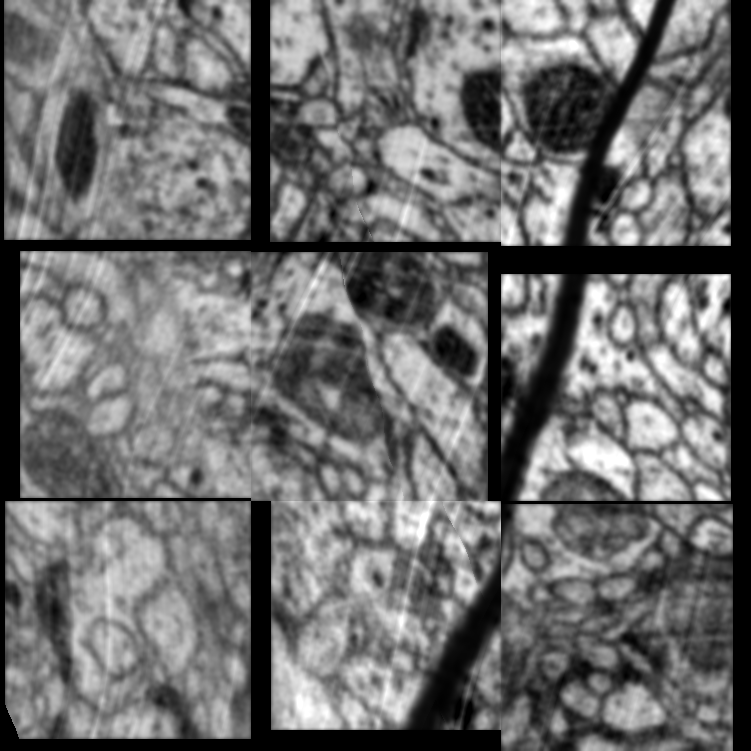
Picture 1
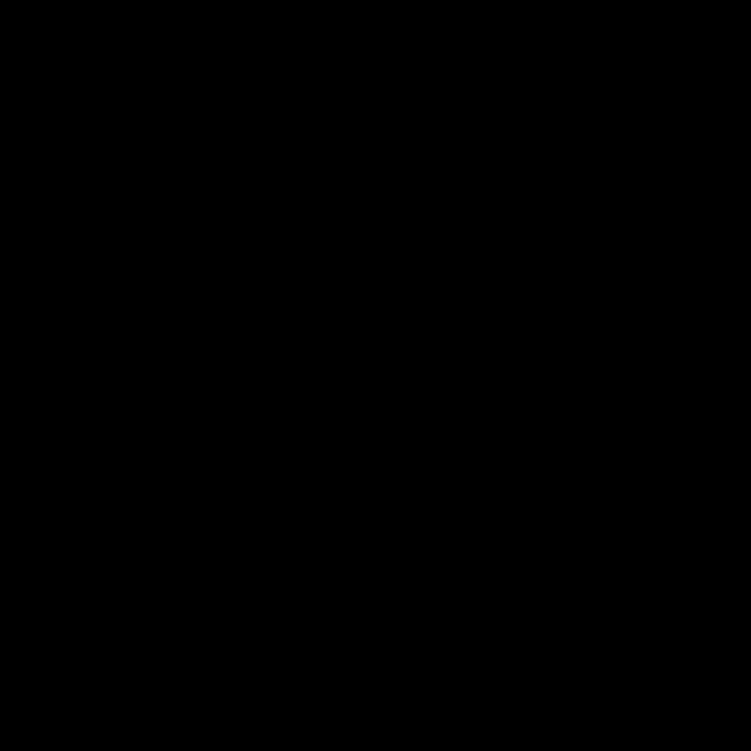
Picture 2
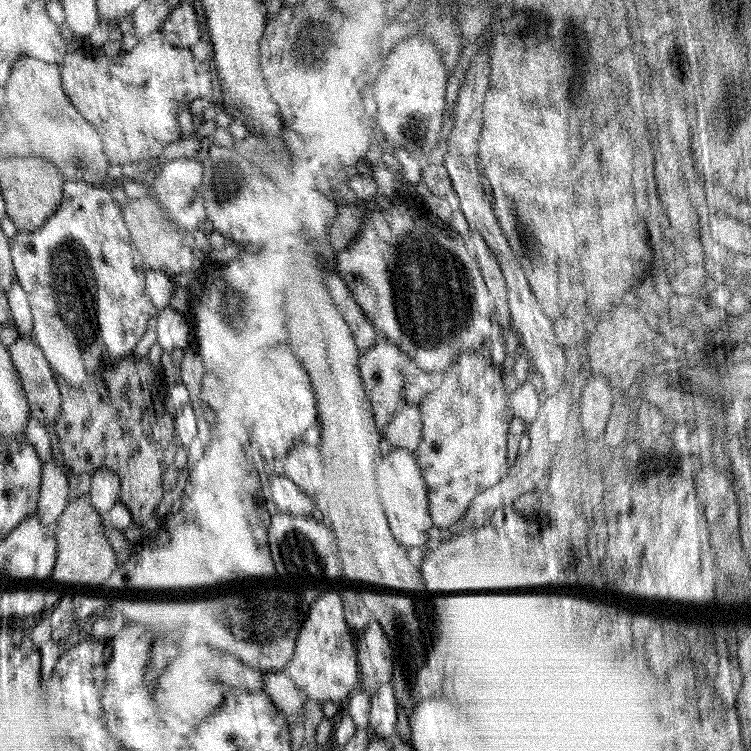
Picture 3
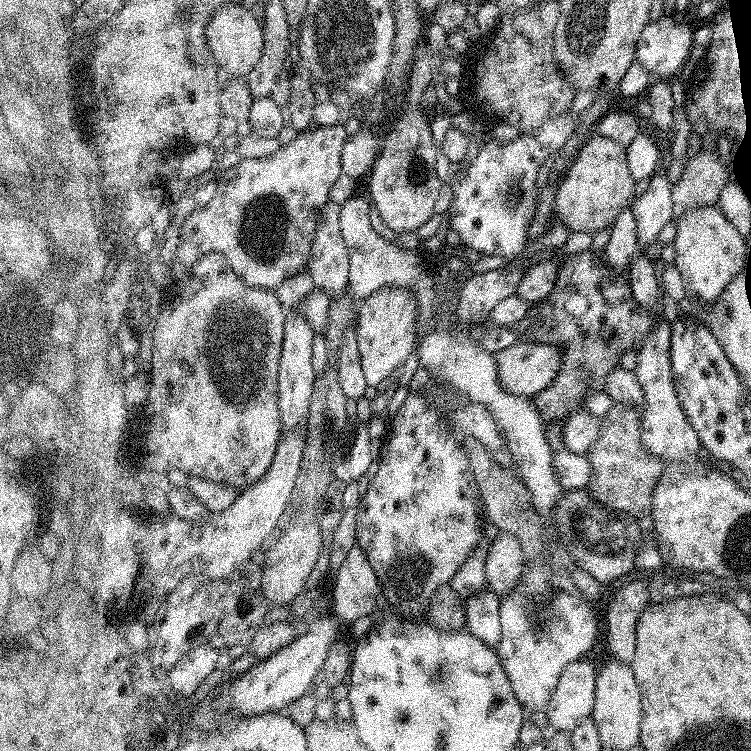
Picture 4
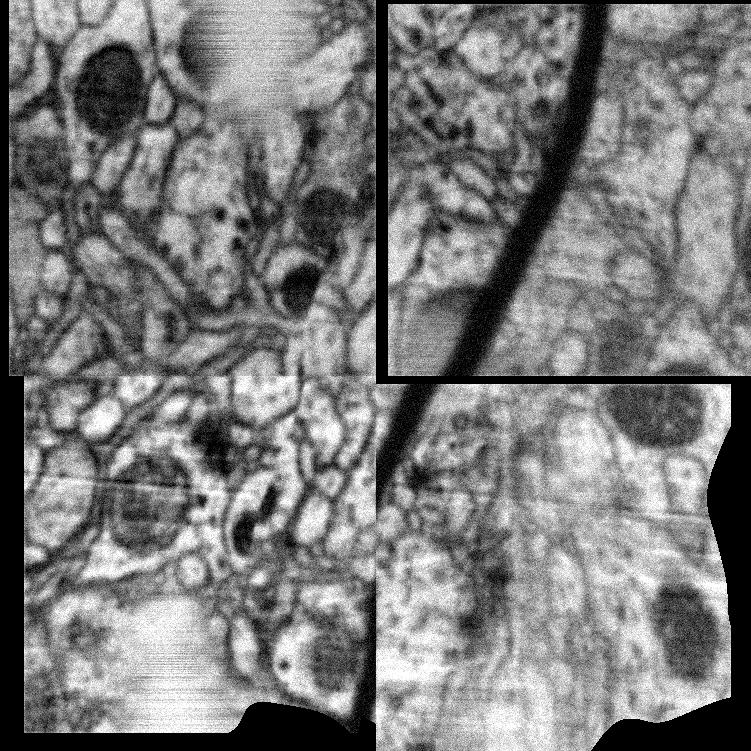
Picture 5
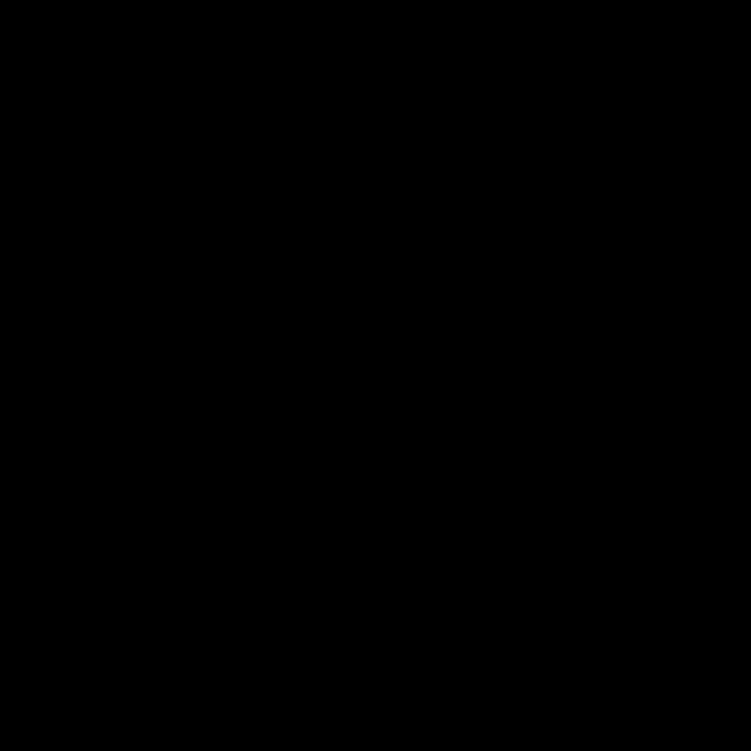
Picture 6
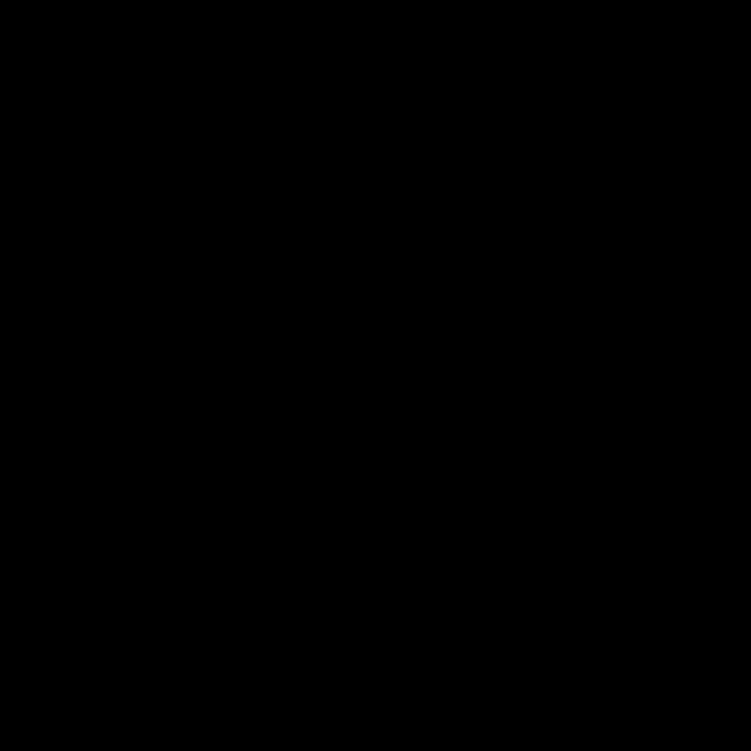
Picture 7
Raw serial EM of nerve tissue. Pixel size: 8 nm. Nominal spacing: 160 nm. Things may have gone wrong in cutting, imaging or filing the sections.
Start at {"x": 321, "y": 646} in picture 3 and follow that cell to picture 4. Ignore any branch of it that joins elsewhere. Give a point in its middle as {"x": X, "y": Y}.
{"x": 355, "y": 593}

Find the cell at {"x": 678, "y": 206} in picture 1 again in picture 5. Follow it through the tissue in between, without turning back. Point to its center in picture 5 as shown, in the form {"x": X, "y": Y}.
{"x": 17, "y": 247}

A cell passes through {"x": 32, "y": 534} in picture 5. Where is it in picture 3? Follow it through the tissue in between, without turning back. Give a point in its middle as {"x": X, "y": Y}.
{"x": 30, "y": 187}

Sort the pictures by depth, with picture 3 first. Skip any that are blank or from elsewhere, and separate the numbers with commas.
3, 4, 5, 1

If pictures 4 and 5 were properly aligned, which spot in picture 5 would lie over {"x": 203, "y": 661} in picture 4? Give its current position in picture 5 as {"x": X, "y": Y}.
{"x": 468, "y": 30}

